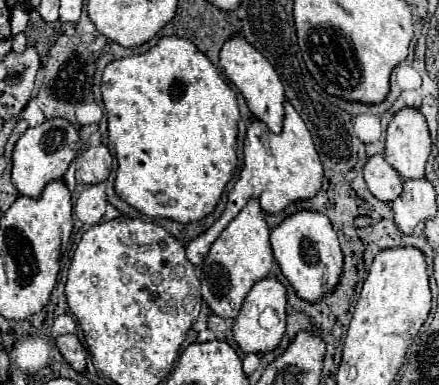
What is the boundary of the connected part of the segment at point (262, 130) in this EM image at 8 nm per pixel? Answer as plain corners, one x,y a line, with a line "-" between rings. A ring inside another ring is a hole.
287,99
283,105
285,105
285,119
283,119
281,133
269,131
263,121
259,121
257,117
251,117
251,123
247,125
245,145
243,145
243,169
239,173
237,183
227,195
227,205
225,205
223,215
203,235
191,239
185,247
187,259
195,263
195,267
201,265
211,243
219,237
219,233
227,227
227,223
231,223
231,219
243,209
247,199
257,197
263,211
279,213
289,203
297,199
307,199
315,195
315,191
319,191
321,181
323,181
323,165
315,151
311,133
307,125
303,123
301,115
295,111
295,107

